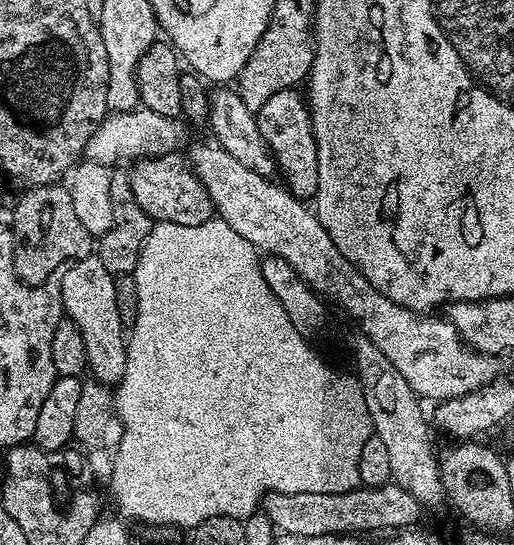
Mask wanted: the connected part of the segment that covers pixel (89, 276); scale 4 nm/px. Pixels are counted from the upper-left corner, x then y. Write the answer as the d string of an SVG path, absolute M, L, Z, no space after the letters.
M93 254L71 263L63 271L60 281L65 315L82 331L83 341L86 342L91 377L105 386L119 385L125 374L128 352L126 328L118 315L115 301L114 274L106 270L99 255Z

